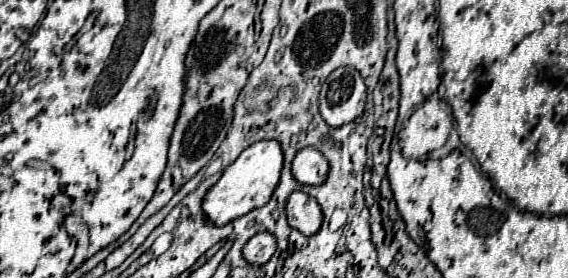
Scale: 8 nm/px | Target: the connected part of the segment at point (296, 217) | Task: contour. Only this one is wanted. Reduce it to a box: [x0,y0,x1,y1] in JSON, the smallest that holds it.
[286,191,322,237]

